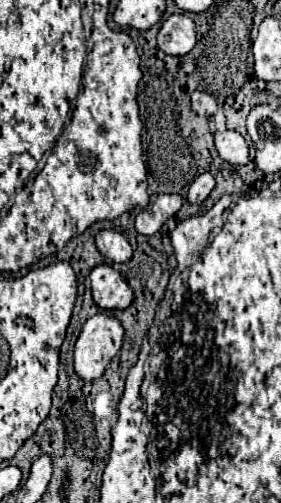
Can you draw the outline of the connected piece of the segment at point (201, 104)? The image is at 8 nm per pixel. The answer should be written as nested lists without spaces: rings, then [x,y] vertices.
[[[195,92],[191,96],[191,108],[199,116],[213,116],[219,106],[217,106],[217,100],[213,96],[209,96],[207,92]]]

